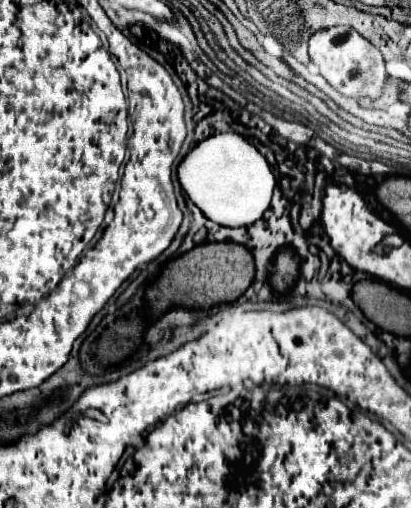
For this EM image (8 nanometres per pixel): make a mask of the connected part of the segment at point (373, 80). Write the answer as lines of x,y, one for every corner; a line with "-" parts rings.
331,27
317,31
309,41
309,55
311,61
319,67
321,75
345,97
369,97
379,99
383,95
387,83
387,69
383,55
371,45
363,35
359,35
351,27

